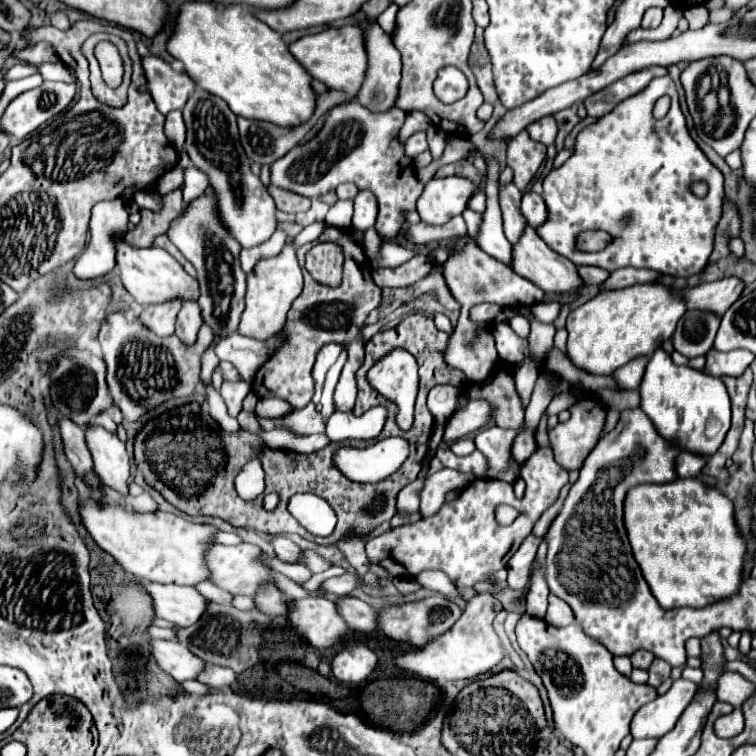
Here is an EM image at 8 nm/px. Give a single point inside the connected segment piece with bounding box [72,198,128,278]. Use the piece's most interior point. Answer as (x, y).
(109, 217)

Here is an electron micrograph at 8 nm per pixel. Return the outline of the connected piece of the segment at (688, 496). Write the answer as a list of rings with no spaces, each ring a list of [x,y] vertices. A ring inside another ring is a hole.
[[[676,478],[666,484],[638,484],[624,498],[624,526],[632,554],[650,586],[652,596],[664,610],[690,606],[702,608],[718,598],[736,594],[742,582],[742,554],[746,540],[734,524],[732,502],[710,484],[698,478]]]

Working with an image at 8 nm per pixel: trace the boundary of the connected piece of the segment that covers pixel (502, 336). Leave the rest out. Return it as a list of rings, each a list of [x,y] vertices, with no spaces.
[[[498,322],[492,326],[494,340],[496,340],[496,350],[498,356],[504,358],[504,362],[520,362],[528,356],[528,340],[520,338],[508,322]]]

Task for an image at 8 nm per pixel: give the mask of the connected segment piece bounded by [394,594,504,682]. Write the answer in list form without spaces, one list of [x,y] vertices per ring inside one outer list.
[[[478,594],[466,604],[462,616],[446,634],[432,638],[414,652],[404,652],[402,656],[394,658],[394,664],[400,670],[418,674],[424,680],[434,680],[434,682],[476,678],[478,674],[490,672],[504,658],[504,650],[492,628],[492,622],[500,610],[502,604],[492,594]]]

